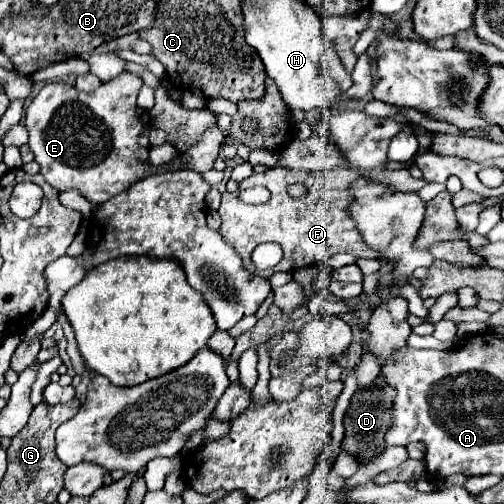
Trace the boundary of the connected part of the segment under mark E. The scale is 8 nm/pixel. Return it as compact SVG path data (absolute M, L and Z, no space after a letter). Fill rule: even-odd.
M122 74L92 94L78 92L66 82L46 84L26 110L26 128L44 180L58 192L76 188L92 204L102 204L128 190L152 170L148 160L150 118L140 108L134 114L132 108L124 110Z

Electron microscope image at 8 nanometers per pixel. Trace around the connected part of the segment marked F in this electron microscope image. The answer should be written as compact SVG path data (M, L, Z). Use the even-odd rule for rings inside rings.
M268 168L266 172L252 174L252 178L240 182L240 190L252 186L266 186L272 192L272 198L264 206L250 206L238 200L238 194L224 192L222 204L218 208L218 214L222 218L222 226L218 228L218 232L240 254L244 268L262 278L270 278L274 272L292 272L314 266L308 262L322 264L338 252L348 252L356 258L376 258L376 254L368 250L364 238L360 238L356 222L352 222L352 216L348 214L348 186L352 186L354 180L356 172L342 168L328 172L296 172L286 168ZM294 182L300 182L308 188L306 196L300 200L290 198L286 192L288 184ZM262 242L276 242L284 252L280 264L276 264L272 270L256 270L250 260L252 250Z

